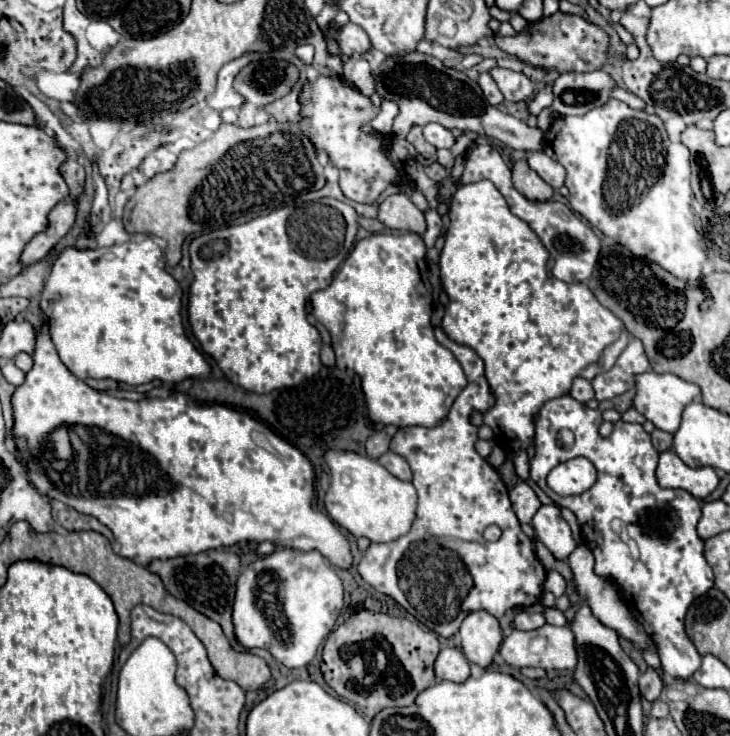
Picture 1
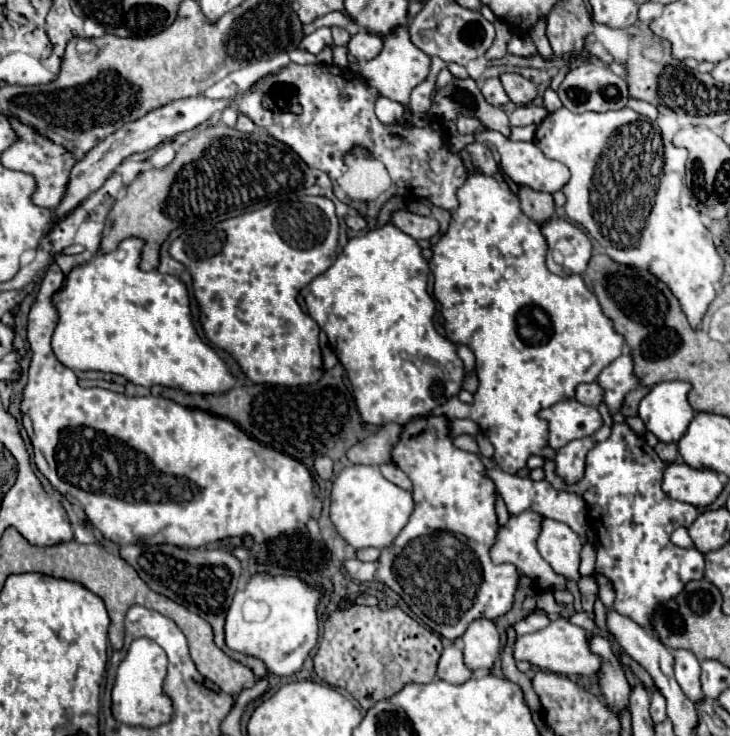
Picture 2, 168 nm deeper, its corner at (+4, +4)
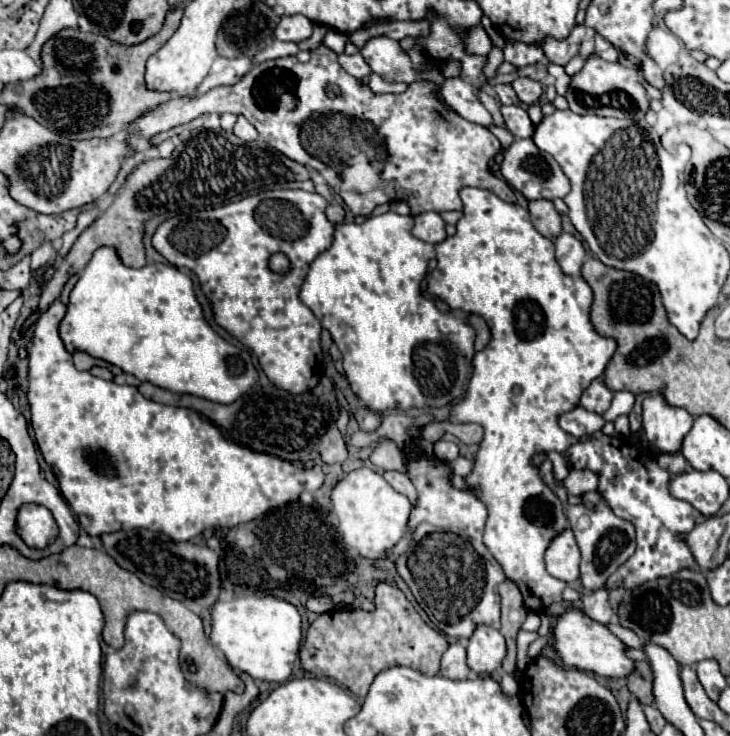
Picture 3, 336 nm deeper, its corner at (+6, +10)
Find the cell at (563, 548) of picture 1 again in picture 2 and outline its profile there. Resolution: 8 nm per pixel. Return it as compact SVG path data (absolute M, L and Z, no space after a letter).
M545 518L543 528L537 540L541 556L549 562L549 566L567 580L579 580L579 562L581 562L581 538L571 532L567 524Z

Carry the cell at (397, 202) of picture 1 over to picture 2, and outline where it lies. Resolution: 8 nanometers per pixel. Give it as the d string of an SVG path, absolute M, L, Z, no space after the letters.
M409 210L393 212L391 222L415 240L429 240L429 238L437 236L437 232L439 232L439 222L435 218L417 216L417 214L411 214Z

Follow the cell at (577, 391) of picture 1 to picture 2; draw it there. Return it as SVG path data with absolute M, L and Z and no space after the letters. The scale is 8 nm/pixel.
M591 382L591 384L581 384L577 386L577 396L575 396L581 404L587 404L587 406L599 406L603 402L603 388L599 388L597 382Z

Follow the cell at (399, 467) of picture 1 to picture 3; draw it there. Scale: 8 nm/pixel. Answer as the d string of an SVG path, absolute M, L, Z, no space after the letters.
M387 470L387 472L383 472L383 478L385 478L385 480L387 480L397 492L405 494L405 496L415 504L415 500L417 500L417 492L415 492L413 482L411 482L405 474L401 474L401 472L393 472L393 470Z

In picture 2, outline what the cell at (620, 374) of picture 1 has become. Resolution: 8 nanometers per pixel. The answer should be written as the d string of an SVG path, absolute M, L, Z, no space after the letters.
M621 354L615 362L611 362L597 378L597 382L605 390L605 404L609 408L609 414L617 414L623 406L625 394L631 392L637 386L637 378L633 374L633 360L631 354Z

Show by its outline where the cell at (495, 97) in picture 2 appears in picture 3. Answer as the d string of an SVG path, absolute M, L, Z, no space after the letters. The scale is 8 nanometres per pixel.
M497 84L495 92L497 92L501 104L519 104L519 98L517 98L517 94L513 92L513 88L509 84Z

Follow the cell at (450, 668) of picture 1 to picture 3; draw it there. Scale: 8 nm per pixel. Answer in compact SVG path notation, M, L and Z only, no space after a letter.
M459 642L449 644L449 648L445 650L439 674L449 680L465 680L469 676L469 666L465 662L465 648Z

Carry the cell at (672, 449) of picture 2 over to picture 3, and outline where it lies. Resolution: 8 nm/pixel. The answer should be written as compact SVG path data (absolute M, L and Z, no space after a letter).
M661 452L661 454L657 456L657 462L659 462L661 468L669 470L669 474L681 474L681 472L685 472L685 468L687 468L687 460L683 458L681 452L675 452L675 454Z

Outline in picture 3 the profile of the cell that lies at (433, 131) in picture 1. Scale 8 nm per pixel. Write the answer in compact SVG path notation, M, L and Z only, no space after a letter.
M515 138L515 142L505 150L503 162L501 162L501 174L507 180L507 184L511 188L515 188L517 192L521 192L527 200L537 200L537 198L563 198L569 190L569 178L565 176L565 172L561 170L561 166L557 164L557 160L551 154L541 152L531 138Z

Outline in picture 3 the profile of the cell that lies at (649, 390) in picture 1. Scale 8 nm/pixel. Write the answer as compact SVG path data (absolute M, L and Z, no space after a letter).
M653 394L643 400L645 438L659 450L679 450L691 426L693 416L683 408L669 406L663 394Z

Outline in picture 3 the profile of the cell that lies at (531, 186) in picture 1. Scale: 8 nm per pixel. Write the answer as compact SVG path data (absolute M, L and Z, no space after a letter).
M531 200L527 210L533 226L547 238L555 238L561 232L561 216L551 200Z

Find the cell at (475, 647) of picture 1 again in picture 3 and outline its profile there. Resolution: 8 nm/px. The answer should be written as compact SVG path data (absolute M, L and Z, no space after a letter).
M477 626L467 646L467 664L477 674L491 674L505 658L505 638L491 626Z

